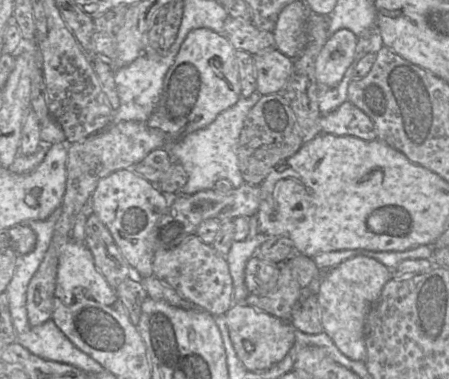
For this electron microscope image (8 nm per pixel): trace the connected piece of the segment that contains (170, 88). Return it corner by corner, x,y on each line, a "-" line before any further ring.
207,28
191,30
164,78
159,102
146,121
120,121
81,142
68,144
62,213
48,250
27,289
30,326
36,327
51,319
59,255
62,247
71,240
75,218
85,202
91,200
99,180
120,169
133,170
133,166
151,151
171,146
186,135
207,127
221,112
233,106
241,96
235,52
224,34

